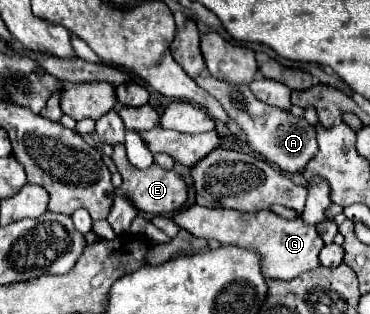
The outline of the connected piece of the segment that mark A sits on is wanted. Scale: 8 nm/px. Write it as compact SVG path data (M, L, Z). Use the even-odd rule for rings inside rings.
M203 72L195 78L195 82L209 92L229 114L229 118L243 130L247 144L261 156L265 156L271 164L279 166L283 172L289 174L303 174L309 160L317 154L317 130L311 126L303 116L293 116L281 108L265 104L253 96L247 84L229 84L225 80L213 78L209 72Z

